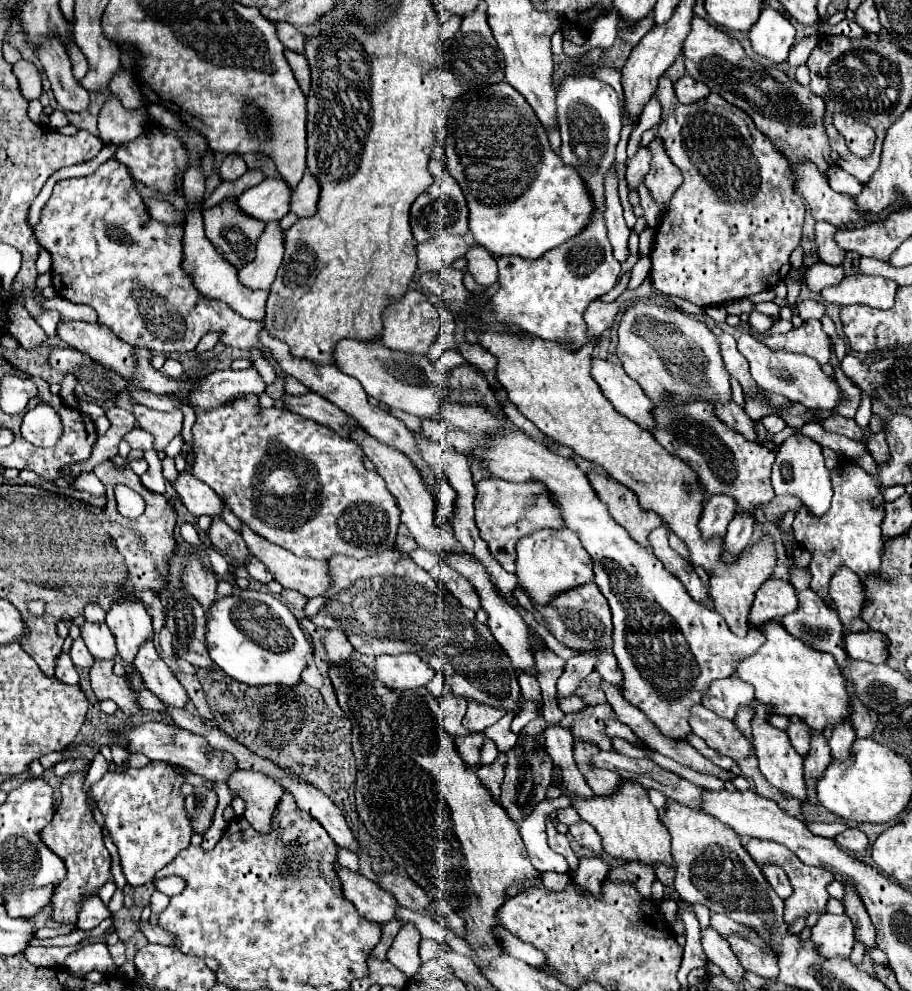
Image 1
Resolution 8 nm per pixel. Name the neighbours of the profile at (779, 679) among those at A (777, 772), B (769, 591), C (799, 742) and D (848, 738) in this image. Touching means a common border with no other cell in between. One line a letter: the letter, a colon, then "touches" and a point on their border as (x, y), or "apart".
A: touches (767, 704)
B: touches (769, 620)
C: touches (805, 724)
D: touches (840, 725)

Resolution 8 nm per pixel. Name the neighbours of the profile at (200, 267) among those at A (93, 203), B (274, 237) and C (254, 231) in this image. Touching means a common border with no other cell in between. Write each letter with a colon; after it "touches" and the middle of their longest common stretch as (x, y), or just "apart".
A: touches (203, 293)
B: touches (247, 287)
C: touches (213, 245)

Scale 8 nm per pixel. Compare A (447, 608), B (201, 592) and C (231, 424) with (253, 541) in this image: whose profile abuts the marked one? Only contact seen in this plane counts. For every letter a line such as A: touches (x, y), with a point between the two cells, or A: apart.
A: touches (331, 577)
B: apart
C: touches (281, 546)

